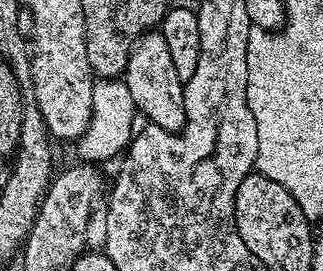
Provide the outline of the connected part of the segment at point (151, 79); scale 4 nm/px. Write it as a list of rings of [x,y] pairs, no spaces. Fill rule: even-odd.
[[[159,29],[147,31],[141,35],[133,47],[128,64],[124,70],[122,80],[126,87],[130,89],[134,105],[141,116],[145,115],[147,122],[153,127],[161,127],[167,131],[181,131],[186,121],[186,105],[184,104],[184,84],[185,80],[178,77],[174,70],[174,61],[170,61],[170,48],[166,46],[166,37],[162,37]]]

